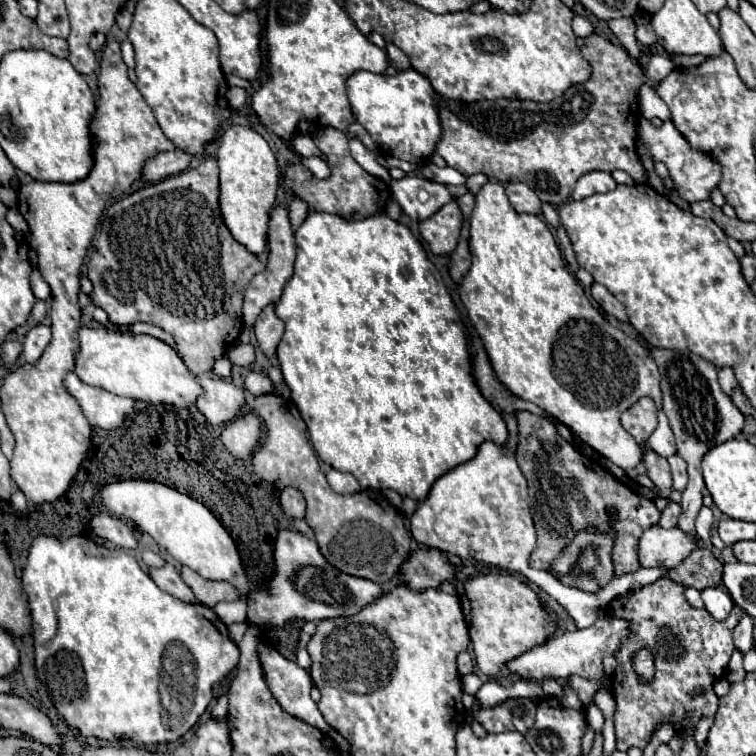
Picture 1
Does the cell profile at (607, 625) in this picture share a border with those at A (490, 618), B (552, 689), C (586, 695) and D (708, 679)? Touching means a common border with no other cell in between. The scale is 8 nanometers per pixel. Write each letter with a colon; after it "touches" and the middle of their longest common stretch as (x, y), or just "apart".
A: touches (525, 652)
B: touches (550, 677)
C: touches (587, 678)
D: touches (631, 628)

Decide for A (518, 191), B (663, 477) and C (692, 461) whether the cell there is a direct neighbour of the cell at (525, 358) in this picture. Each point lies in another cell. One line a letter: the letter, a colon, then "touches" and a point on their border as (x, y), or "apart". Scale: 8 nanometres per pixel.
A: touches (514, 207)
B: touches (655, 453)
C: touches (661, 400)

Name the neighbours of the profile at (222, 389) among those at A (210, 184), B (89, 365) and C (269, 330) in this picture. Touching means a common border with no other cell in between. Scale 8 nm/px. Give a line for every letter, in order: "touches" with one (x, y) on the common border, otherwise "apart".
A: touches (202, 373)
B: touches (200, 386)
C: apart

